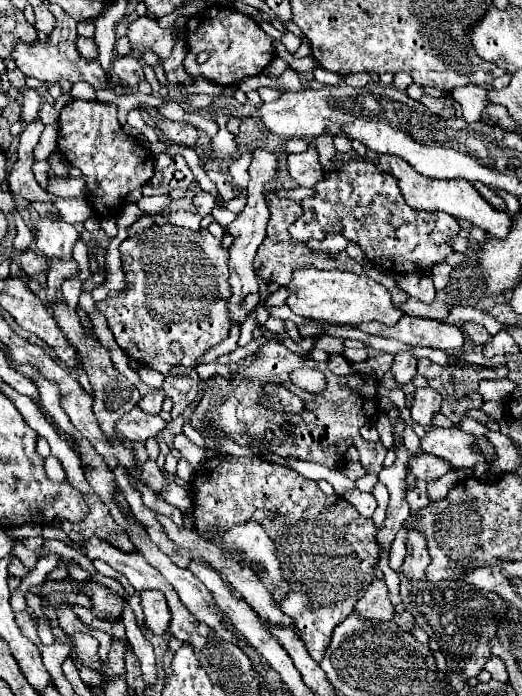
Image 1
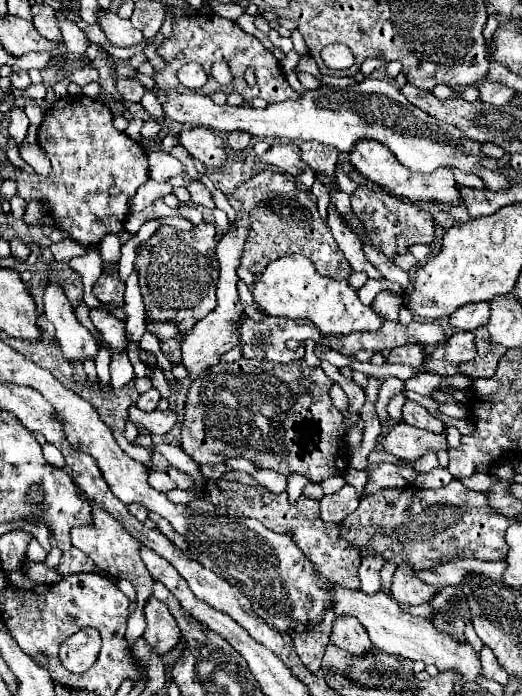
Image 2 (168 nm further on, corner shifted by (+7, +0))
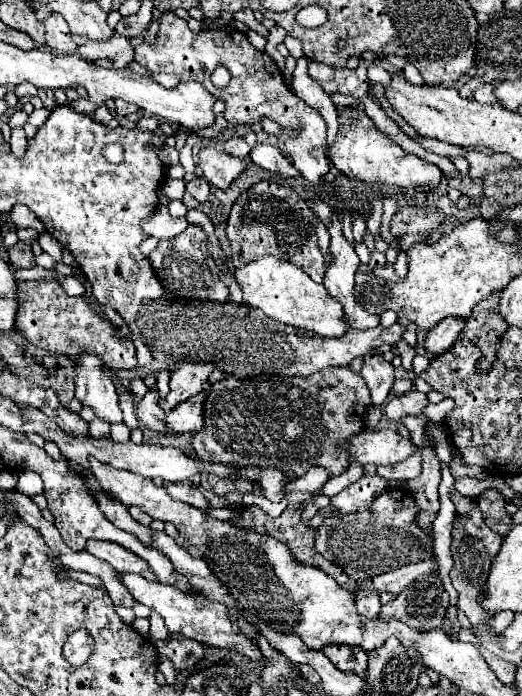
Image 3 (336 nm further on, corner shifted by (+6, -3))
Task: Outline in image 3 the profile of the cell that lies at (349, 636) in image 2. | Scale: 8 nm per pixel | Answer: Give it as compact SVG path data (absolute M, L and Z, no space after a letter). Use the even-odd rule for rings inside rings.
M333 644L333 646L325 646L323 652L339 670L365 676L365 672L367 672L367 652L363 652L361 648L353 648L353 646L347 646L347 644L341 644L341 646Z

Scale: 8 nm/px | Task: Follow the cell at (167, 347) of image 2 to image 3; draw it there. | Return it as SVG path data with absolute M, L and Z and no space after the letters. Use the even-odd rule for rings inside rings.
M191 224L183 234L175 238L159 240L159 246L149 254L149 262L161 280L163 288L179 298L195 298L195 300L213 300L225 302L229 292L227 286L221 282L219 272L215 268L215 260L209 252L209 240L201 226Z

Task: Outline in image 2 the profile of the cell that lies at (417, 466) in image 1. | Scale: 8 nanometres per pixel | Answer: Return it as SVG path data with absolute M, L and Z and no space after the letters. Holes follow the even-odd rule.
M370 463L368 467L370 479L364 487L364 495L372 495L380 489L396 489L396 487L408 487L416 479L416 471L412 467L398 467L392 463Z

